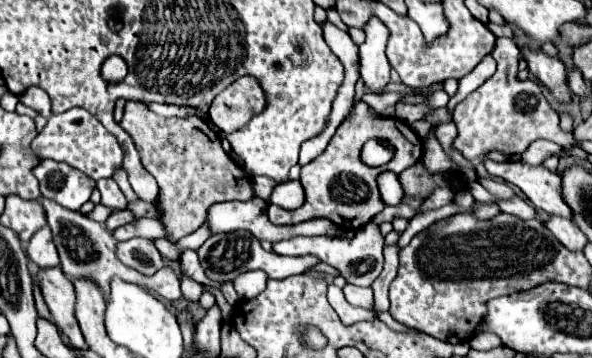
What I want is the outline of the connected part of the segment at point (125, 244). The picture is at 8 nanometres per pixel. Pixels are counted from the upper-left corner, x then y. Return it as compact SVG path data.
M134 237L128 241L120 241L118 243L118 259L124 265L130 265L132 269L146 273L146 275L154 275L162 265L162 255L156 249L152 239L144 239L144 237Z

